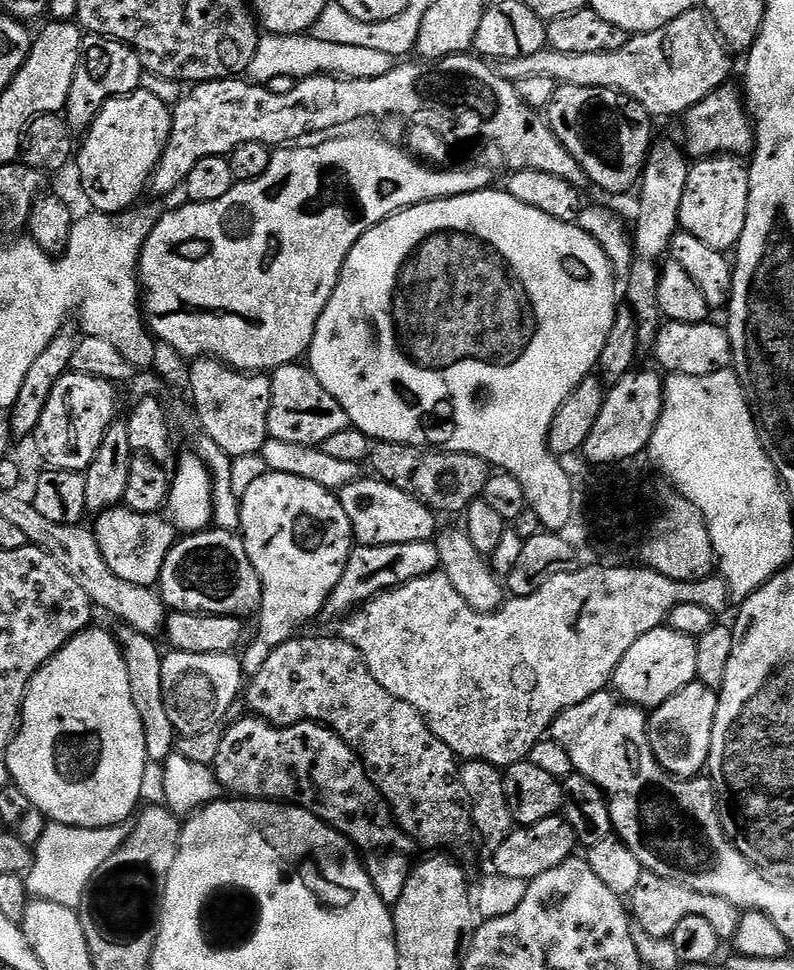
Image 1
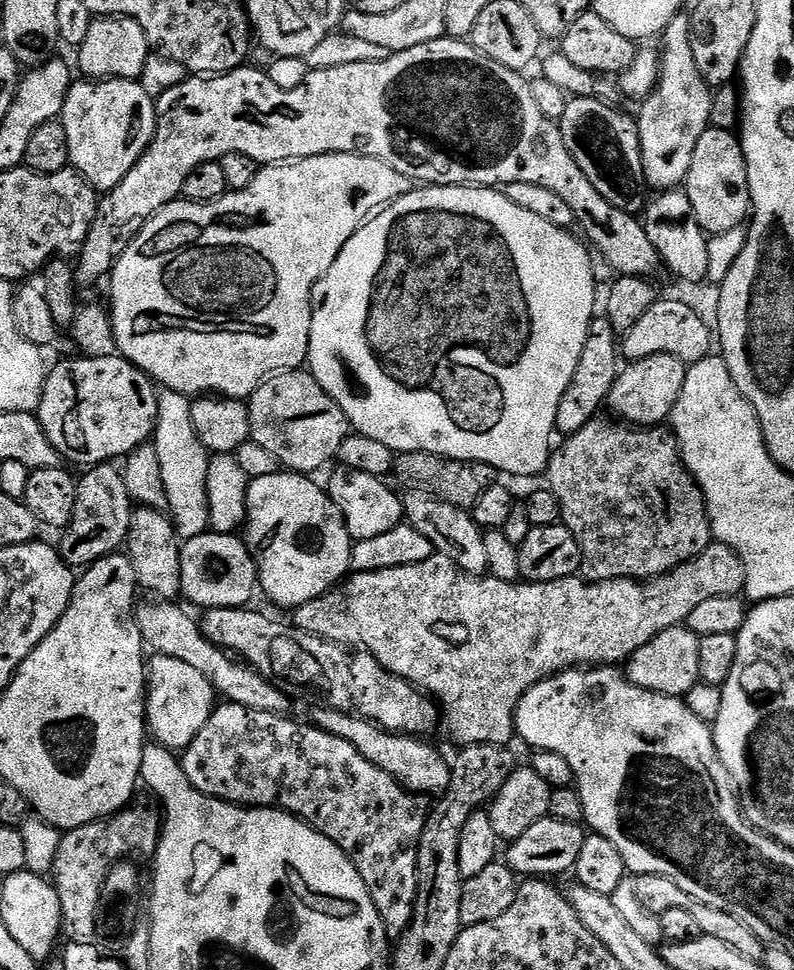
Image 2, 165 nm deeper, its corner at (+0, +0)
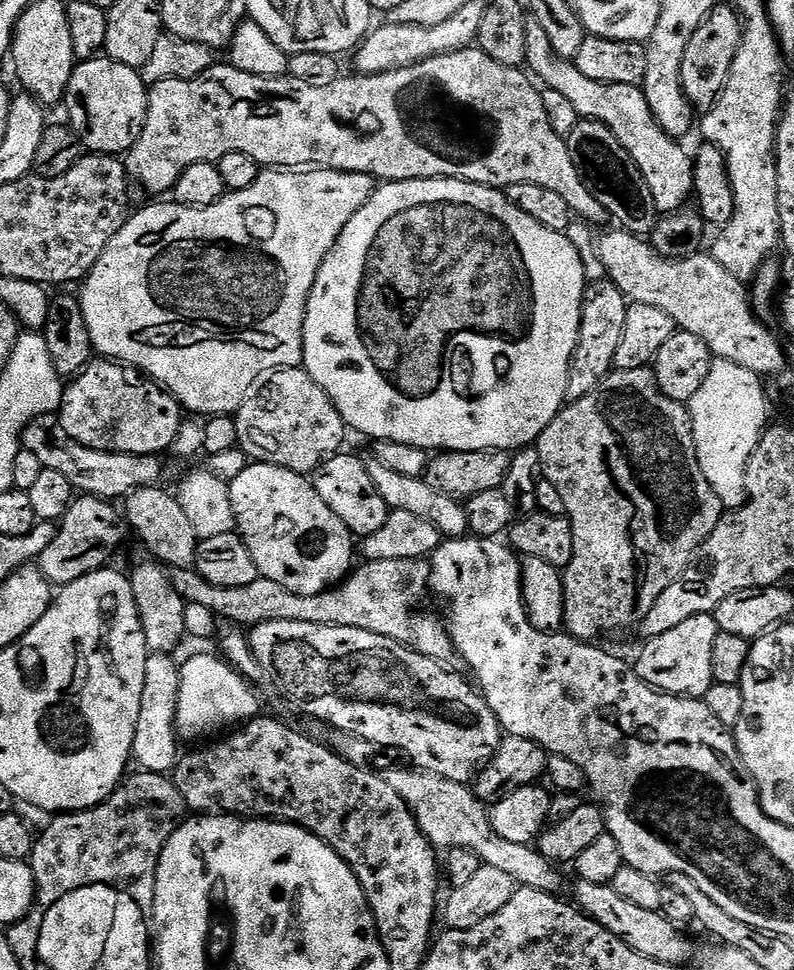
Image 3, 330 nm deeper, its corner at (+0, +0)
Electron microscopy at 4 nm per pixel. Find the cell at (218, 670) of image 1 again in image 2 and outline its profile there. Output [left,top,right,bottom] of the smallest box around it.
[146,656,217,750]

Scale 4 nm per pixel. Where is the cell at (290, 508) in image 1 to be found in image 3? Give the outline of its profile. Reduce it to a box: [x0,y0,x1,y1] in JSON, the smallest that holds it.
[228,462,354,596]

